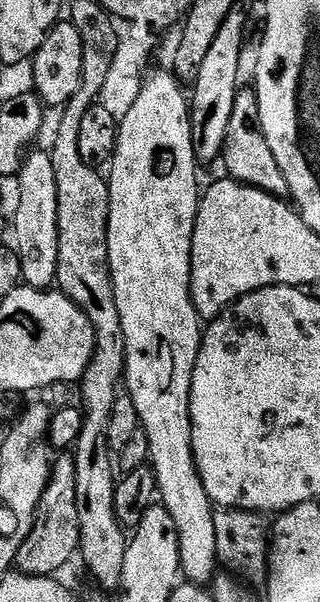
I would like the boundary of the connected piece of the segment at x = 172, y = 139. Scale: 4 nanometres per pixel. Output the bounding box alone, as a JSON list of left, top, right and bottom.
[106,70,218,584]

